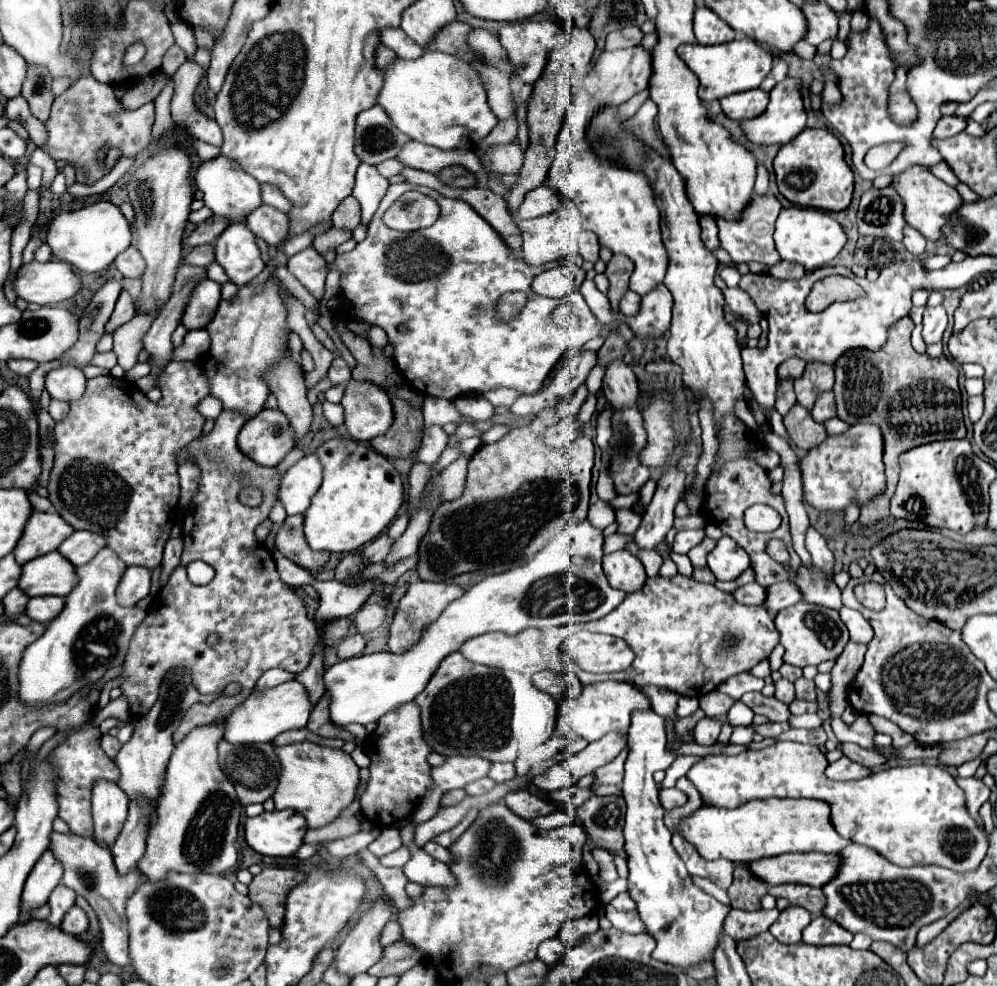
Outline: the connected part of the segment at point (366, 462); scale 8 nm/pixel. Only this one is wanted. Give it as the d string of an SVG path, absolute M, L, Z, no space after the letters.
M353 439L325 441L317 455L323 463L323 485L313 495L305 517L305 539L313 551L347 553L385 531L403 503L403 483L385 455Z

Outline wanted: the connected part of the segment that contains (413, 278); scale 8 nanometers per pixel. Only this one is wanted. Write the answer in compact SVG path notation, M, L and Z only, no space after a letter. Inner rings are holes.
M401 183L401 185L389 185L387 195L383 197L369 229L365 241L361 241L351 253L339 255L333 265L341 273L341 300L337 311L340 321L359 317L367 321L369 325L379 325L387 331L389 343L395 347L393 359L397 363L397 369L403 373L403 377L411 383L413 389L423 391L429 397L437 399L457 399L463 393L487 393L493 389L515 389L521 395L533 395L543 387L543 381L555 367L555 363L561 359L561 355L569 349L569 339L563 335L557 327L551 325L551 311L557 305L575 305L579 303L579 317L589 323L597 323L595 315L583 301L579 291L569 293L563 299L551 299L541 297L533 293L531 283L535 275L543 273L545 269L555 267L557 263L543 263L543 265L527 265L517 253L511 253L511 249L505 245L505 241L479 217L467 203L459 199L449 199L439 195L433 189ZM405 191L419 191L423 195L433 197L439 207L441 215L439 219L421 231L395 231L389 229L383 223L383 213L405 193ZM505 291L523 291L527 293L527 305L507 325L499 325L495 319L495 301ZM397 325L405 325L405 331L399 331Z

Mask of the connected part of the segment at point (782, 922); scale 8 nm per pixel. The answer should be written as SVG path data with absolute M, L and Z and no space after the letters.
M791 905L779 913L779 919L769 927L769 931L777 941L785 945L795 945L801 941L801 931L809 925L809 921L811 921L809 911Z

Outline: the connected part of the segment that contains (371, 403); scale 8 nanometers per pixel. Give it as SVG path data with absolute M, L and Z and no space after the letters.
M351 379L341 405L345 409L345 427L357 441L371 441L387 433L395 421L389 393L371 381Z

